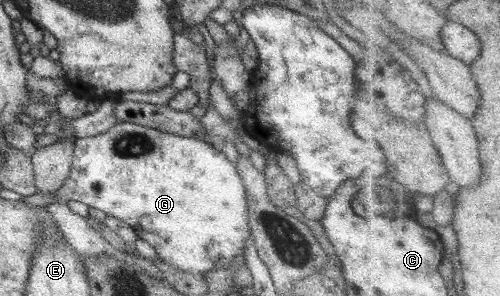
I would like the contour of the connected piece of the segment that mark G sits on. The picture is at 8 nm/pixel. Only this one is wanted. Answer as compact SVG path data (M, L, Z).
M118 121L117 125L114 125L105 133L91 137L76 138L74 148L74 160L72 161L69 177L54 192L56 201L61 203L81 201L81 203L85 203L89 207L104 211L106 215L112 215L117 219L121 219L121 221L124 221L127 225L135 229L135 234L139 239L149 242L155 248L157 255L165 264L173 266L175 270L181 270L181 272L195 275L213 272L213 270L221 270L221 268L230 266L239 254L244 253L245 240L247 240L250 234L246 189L236 167L227 159L221 149L199 138L181 137L179 134L165 133L163 130L121 121Z

